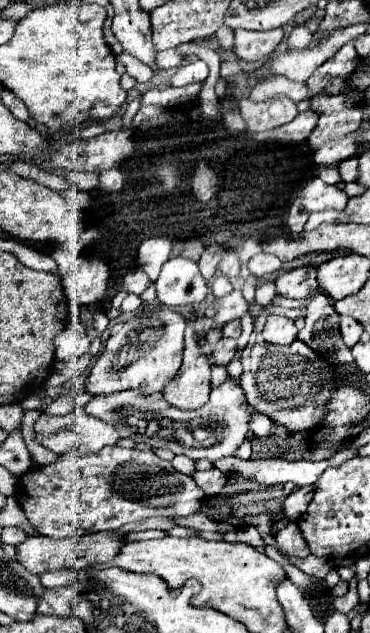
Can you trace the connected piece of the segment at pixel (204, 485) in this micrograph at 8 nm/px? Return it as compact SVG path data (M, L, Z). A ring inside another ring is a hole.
M211 468L207 472L195 472L193 478L195 478L197 486L201 490L205 490L205 494L217 494L225 486L225 482L227 482L225 474L219 472L217 468Z

